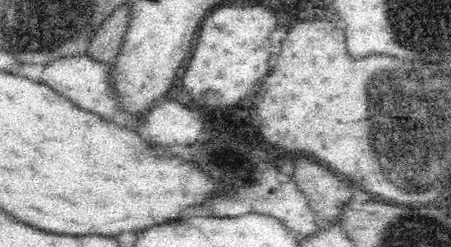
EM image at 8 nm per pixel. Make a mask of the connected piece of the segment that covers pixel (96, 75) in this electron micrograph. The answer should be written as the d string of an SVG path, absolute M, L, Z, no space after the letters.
M65 54L54 57L52 61L46 61L42 67L44 67L44 71L40 76L45 85L55 89L76 107L101 116L117 111L116 104L113 103L112 96L108 93L104 79L109 69L107 63L97 62L88 54Z

